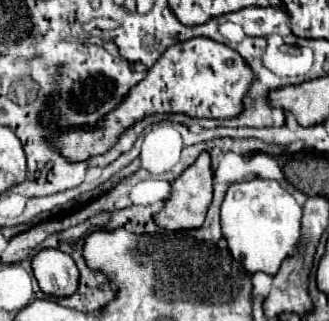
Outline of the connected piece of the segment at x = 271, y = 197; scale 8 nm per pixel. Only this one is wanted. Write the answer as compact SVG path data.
M252 179L252 181L242 181L234 183L228 187L226 197L222 201L220 209L220 219L222 219L222 235L228 241L228 249L236 261L242 263L242 267L252 275L252 273L266 273L266 275L276 275L282 261L286 257L294 257L300 251L300 239L302 239L302 207L294 199L290 191L286 191L278 181L270 179Z

